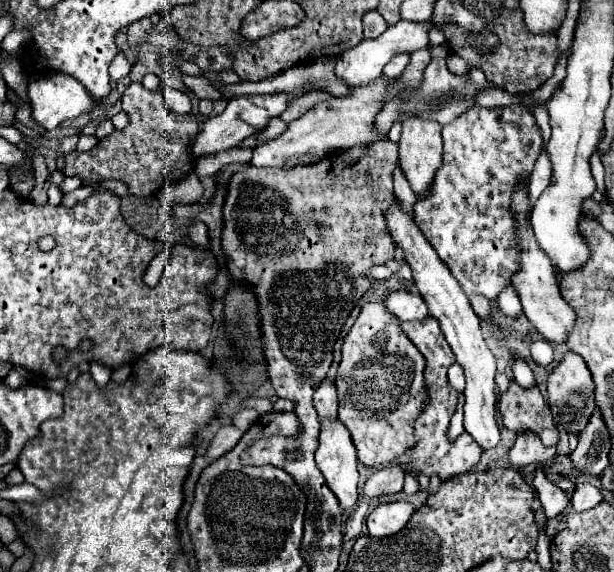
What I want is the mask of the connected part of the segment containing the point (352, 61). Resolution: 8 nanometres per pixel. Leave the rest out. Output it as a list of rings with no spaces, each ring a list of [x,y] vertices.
[[[401,19],[397,25],[391,25],[379,39],[365,39],[357,47],[353,47],[353,49],[345,51],[343,55],[339,55],[337,65],[335,65],[335,73],[341,79],[345,79],[347,85],[367,85],[367,83],[375,81],[381,75],[383,67],[389,63],[389,59],[393,55],[413,53],[417,49],[427,47],[431,27],[433,27],[431,21],[405,21],[405,19]]]

